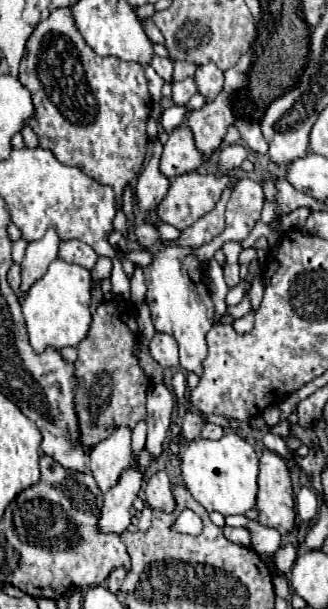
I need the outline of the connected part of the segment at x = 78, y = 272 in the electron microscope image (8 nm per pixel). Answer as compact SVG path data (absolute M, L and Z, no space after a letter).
M55 259L47 273L29 289L23 301L23 317L29 333L29 343L35 353L45 351L47 347L55 347L61 351L63 347L77 347L83 341L91 327L91 273L85 267L75 263L65 263L63 259Z

